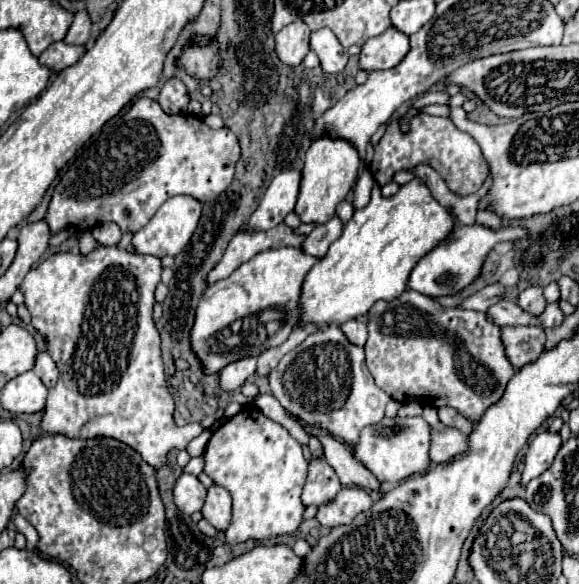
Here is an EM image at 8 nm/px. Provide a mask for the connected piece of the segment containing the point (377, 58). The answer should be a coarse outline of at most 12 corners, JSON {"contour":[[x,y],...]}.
{"contour":[[390,27],[362,45],[358,67],[392,69],[406,57],[408,37]]}

